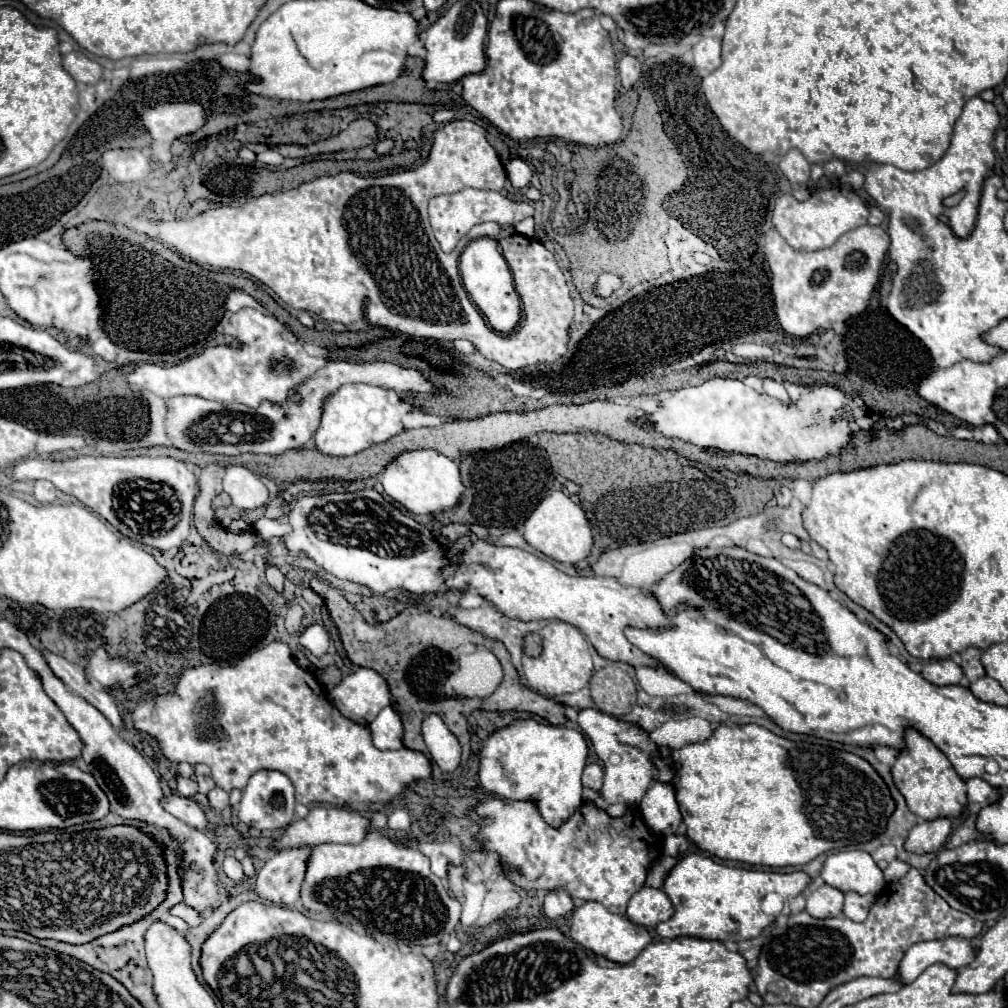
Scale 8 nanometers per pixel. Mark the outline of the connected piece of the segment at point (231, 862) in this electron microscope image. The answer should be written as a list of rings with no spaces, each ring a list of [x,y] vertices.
[[[226,856],[224,860],[224,872],[230,880],[242,880],[244,878],[244,872],[242,872],[242,864],[234,858],[234,856]]]

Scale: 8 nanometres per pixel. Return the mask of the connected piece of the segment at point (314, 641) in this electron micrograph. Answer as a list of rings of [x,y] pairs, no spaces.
[[[310,624],[300,634],[300,644],[310,650],[314,656],[322,656],[327,653],[330,644],[330,632],[322,624]]]

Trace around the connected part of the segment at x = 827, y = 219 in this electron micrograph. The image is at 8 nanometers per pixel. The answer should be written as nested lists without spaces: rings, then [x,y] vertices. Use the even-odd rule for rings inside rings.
[[[830,188],[812,194],[800,202],[792,194],[780,194],[772,212],[772,226],[792,246],[792,250],[824,250],[832,246],[842,234],[868,224],[868,208],[860,194],[850,188]]]

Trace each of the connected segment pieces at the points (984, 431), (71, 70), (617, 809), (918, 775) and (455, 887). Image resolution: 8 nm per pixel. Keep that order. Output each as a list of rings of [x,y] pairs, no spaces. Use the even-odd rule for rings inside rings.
[[[990,424],[980,426],[980,428],[974,428],[974,434],[976,434],[976,440],[980,440],[980,442],[984,442],[984,444],[996,444],[996,442],[1000,440],[998,432],[996,432]]]
[[[80,52],[66,54],[62,58],[62,66],[78,84],[96,84],[102,76],[102,68]]]
[[[582,708],[578,712],[578,726],[582,732],[592,740],[594,748],[598,748],[598,756],[604,762],[604,784],[598,792],[584,790],[582,798],[584,802],[596,802],[600,810],[606,814],[612,814],[612,818],[620,818],[628,806],[636,806],[642,796],[648,790],[648,784],[656,772],[656,766],[652,764],[652,754],[658,750],[654,742],[648,740],[648,734],[634,726],[620,722],[596,708]]]
[[[904,730],[904,750],[900,750],[896,756],[892,766],[892,780],[900,794],[906,798],[908,808],[924,820],[934,820],[940,816],[954,818],[966,806],[964,780],[956,774],[948,758],[918,730]]]
[[[454,866],[450,868],[448,872],[448,888],[452,892],[452,896],[462,896],[462,882],[464,882],[464,876],[462,876],[462,868],[460,866]]]

